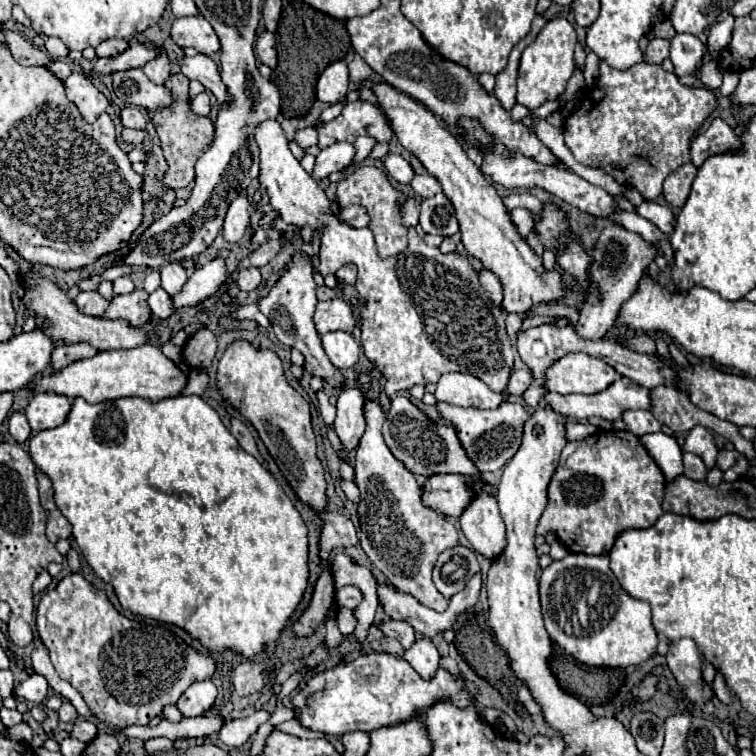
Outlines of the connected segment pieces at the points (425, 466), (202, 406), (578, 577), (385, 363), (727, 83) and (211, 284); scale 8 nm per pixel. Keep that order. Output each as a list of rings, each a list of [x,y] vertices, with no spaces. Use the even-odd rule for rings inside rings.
[[[398,396],[392,400],[388,420],[384,422],[384,440],[392,454],[404,462],[404,466],[422,476],[432,474],[464,474],[464,476],[478,476],[478,468],[474,462],[466,456],[464,448],[460,446],[460,440],[456,436],[456,430],[452,426],[440,426],[432,422],[426,414],[422,414],[408,398]]]
[[[172,396],[172,398],[164,398],[164,400],[158,400],[158,402],[152,402],[148,398],[118,398],[118,400],[108,400],[108,402],[100,402],[100,404],[88,404],[86,400],[82,398],[76,398],[74,404],[72,404],[72,410],[68,414],[68,420],[58,426],[58,428],[52,428],[52,430],[42,430],[42,432],[36,432],[32,438],[30,438],[30,458],[32,462],[36,464],[36,468],[40,468],[50,480],[52,480],[52,486],[54,486],[54,500],[56,500],[56,506],[58,510],[66,516],[66,520],[72,524],[72,536],[76,538],[76,544],[78,544],[78,550],[84,554],[84,558],[88,560],[88,564],[92,566],[92,570],[108,584],[112,584],[116,596],[118,596],[118,602],[124,610],[130,610],[132,614],[136,616],[144,616],[144,618],[152,618],[152,620],[160,620],[160,622],[168,622],[168,624],[174,624],[174,626],[180,626],[182,630],[186,630],[192,638],[196,638],[206,650],[210,652],[226,652],[226,650],[232,650],[232,652],[238,652],[242,654],[244,658],[252,658],[260,652],[264,652],[268,646],[276,646],[278,640],[280,640],[280,634],[282,630],[286,628],[288,620],[292,618],[292,614],[296,612],[298,604],[302,602],[302,596],[306,592],[306,586],[308,586],[308,530],[306,530],[306,524],[302,522],[298,510],[294,508],[294,504],[290,502],[290,498],[284,494],[284,490],[278,486],[278,482],[274,480],[274,476],[256,460],[252,458],[250,454],[246,454],[238,440],[230,434],[230,430],[222,424],[218,412],[214,408],[210,408],[200,396]]]
[[[568,554],[562,560],[554,560],[548,568],[542,570],[540,576],[540,602],[542,602],[542,614],[544,624],[550,634],[550,638],[570,656],[574,656],[580,664],[586,666],[606,666],[606,668],[624,668],[632,664],[646,662],[658,644],[656,630],[650,620],[650,604],[630,598],[622,586],[618,584],[616,576],[612,574],[608,566],[608,556],[590,556],[590,554]]]
[[[264,120],[256,126],[254,140],[260,150],[260,174],[258,184],[268,194],[270,206],[278,208],[284,222],[294,224],[298,228],[312,228],[320,234],[320,266],[318,272],[322,276],[334,274],[344,264],[356,264],[358,282],[356,290],[360,294],[360,332],[362,332],[362,348],[366,358],[382,372],[386,378],[384,392],[386,396],[394,396],[398,390],[408,390],[414,384],[436,384],[444,372],[466,372],[482,382],[486,382],[494,392],[504,392],[512,362],[514,348],[510,336],[504,330],[504,312],[490,302],[484,294],[476,270],[470,266],[468,258],[450,252],[442,254],[438,248],[426,246],[426,242],[416,234],[414,228],[408,228],[408,248],[397,257],[382,259],[378,256],[372,240],[370,228],[352,228],[340,222],[340,214],[332,214],[332,206],[336,200],[328,198],[320,186],[308,178],[308,172],[300,166],[294,154],[288,150],[288,140],[278,120]]]
[[[726,72],[724,74],[724,82],[720,86],[720,94],[722,96],[728,96],[730,92],[736,90],[736,84],[738,84],[738,74],[736,72]]]
[[[216,256],[206,266],[198,268],[186,280],[184,288],[176,296],[170,296],[174,310],[178,312],[182,308],[188,308],[206,300],[224,284],[224,280],[226,280],[226,260],[222,256]]]

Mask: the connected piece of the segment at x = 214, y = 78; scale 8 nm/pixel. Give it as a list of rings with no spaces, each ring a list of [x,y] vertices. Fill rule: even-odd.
[[[196,54],[192,58],[182,56],[180,72],[186,74],[190,80],[198,80],[200,84],[204,84],[204,88],[216,96],[218,104],[230,104],[232,102],[232,94],[228,92],[226,84],[222,82],[218,66],[210,56],[206,56],[206,54]]]

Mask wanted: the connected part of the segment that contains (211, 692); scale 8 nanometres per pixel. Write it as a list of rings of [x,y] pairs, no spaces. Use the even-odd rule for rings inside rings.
[[[212,680],[196,682],[196,684],[192,684],[192,688],[188,688],[184,692],[184,696],[180,696],[176,706],[184,718],[196,718],[212,708],[216,694],[218,694],[218,690],[212,684]]]

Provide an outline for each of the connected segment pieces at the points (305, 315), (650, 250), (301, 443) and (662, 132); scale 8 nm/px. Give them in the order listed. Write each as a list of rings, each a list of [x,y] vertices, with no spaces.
[[[296,248],[292,252],[292,256],[288,258],[288,270],[280,276],[280,280],[270,288],[268,296],[260,298],[258,302],[258,310],[262,314],[268,316],[278,340],[282,344],[288,344],[296,350],[300,350],[304,354],[304,368],[306,370],[314,370],[314,372],[308,372],[310,376],[318,376],[322,380],[326,380],[332,388],[344,388],[346,384],[346,378],[342,376],[342,372],[328,360],[324,348],[322,348],[322,342],[320,342],[320,336],[316,332],[316,326],[312,322],[312,314],[314,314],[314,308],[316,308],[316,282],[314,282],[314,266],[310,262],[310,258],[300,250]]]
[[[610,224],[608,228],[602,230],[598,242],[590,250],[592,254],[592,280],[600,286],[600,296],[590,296],[588,302],[580,310],[578,324],[574,326],[576,334],[584,340],[600,340],[606,336],[606,332],[612,330],[618,310],[624,300],[632,296],[632,292],[638,288],[638,282],[642,274],[648,270],[650,262],[656,258],[660,250],[652,244],[648,244],[640,234],[634,234],[620,224]]]
[[[236,340],[228,344],[220,358],[216,382],[222,398],[256,428],[278,468],[296,490],[298,498],[314,510],[322,510],[326,506],[326,480],[324,468],[316,456],[316,440],[310,424],[310,406],[286,382],[282,360],[278,358],[278,354],[268,348],[254,348],[246,340]]]
[[[598,60],[598,72],[596,86],[580,96],[576,112],[562,126],[564,142],[578,164],[604,170],[622,186],[636,188],[644,200],[656,200],[664,178],[690,162],[690,140],[718,108],[718,98],[710,88],[682,84],[660,64],[616,70]]]

